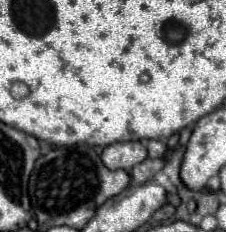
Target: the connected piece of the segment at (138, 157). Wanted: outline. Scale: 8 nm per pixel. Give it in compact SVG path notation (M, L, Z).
M142 142L110 144L100 154L106 168L110 168L110 170L126 170L126 172L130 172L132 166L140 164L146 156L148 154L146 154L146 148L144 148Z

